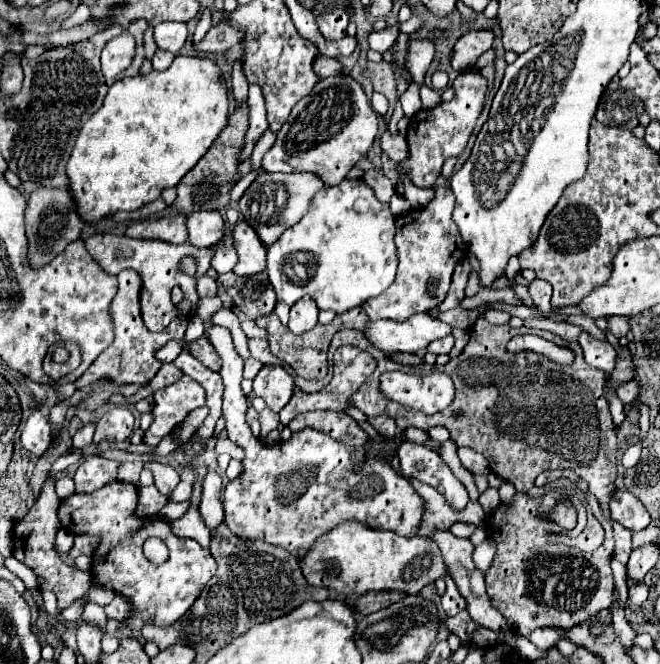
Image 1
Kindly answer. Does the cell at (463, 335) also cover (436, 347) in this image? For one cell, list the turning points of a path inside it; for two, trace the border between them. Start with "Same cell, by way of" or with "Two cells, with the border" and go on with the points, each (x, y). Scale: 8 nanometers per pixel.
Two cells, with the border (449, 354), (454, 346), (454, 337), (451, 334)

